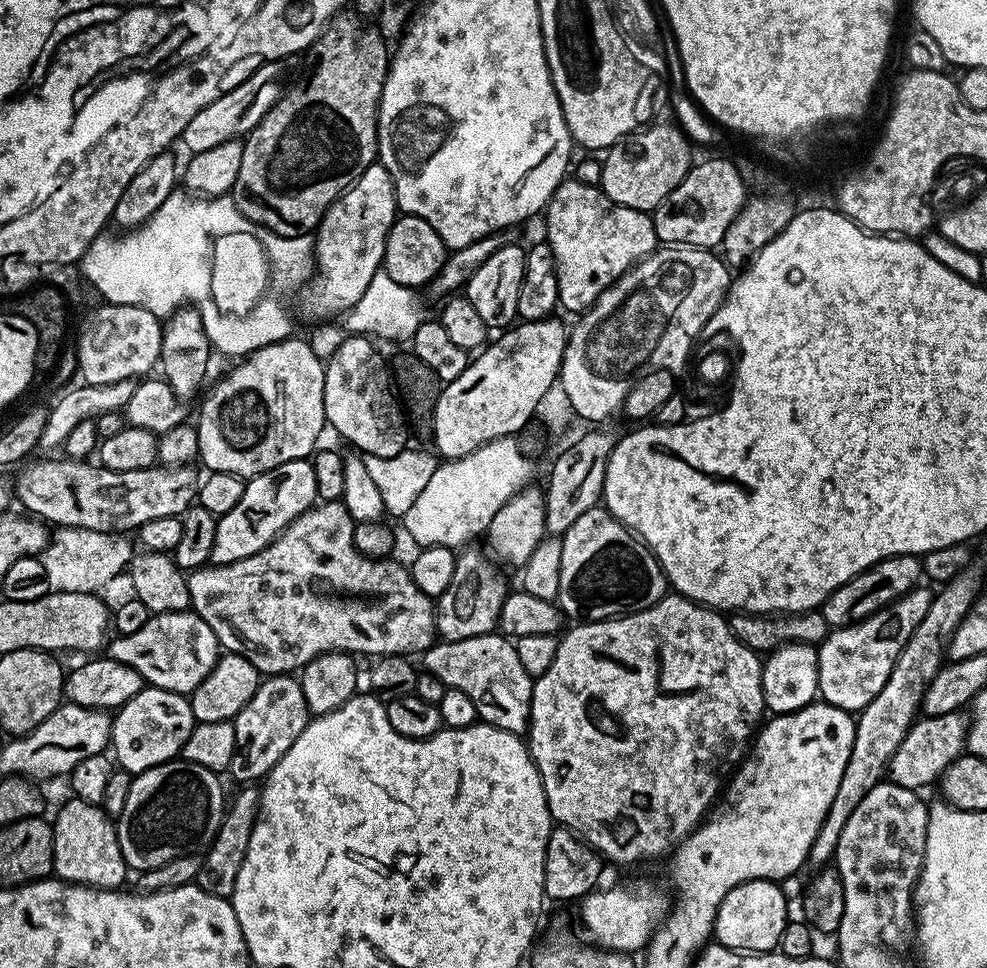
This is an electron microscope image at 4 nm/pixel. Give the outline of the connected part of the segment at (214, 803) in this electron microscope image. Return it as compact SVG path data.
M183 758L168 760L145 772L135 773L132 776L130 795L126 798L126 807L115 821L118 846L129 869L137 873L149 872L179 856L200 854L211 848L226 811L226 796L224 800L224 788L220 785L220 779L217 773L206 770L206 766L192 764Z

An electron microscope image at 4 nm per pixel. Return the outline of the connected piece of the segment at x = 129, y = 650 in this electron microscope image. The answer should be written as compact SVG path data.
M157 612L134 634L117 635L106 645L107 659L117 660L140 672L151 687L190 694L214 670L222 649L214 630L202 617L186 612Z

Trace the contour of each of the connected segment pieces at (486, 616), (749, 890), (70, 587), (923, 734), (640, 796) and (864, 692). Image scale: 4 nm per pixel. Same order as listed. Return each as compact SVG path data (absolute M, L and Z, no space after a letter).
M468 546L457 555L454 578L435 601L436 630L445 640L486 636L500 623L502 602L508 597L510 585L504 581L503 574L499 572L501 569L483 551L481 552L476 546Z
M751 880L742 882L722 898L722 906L718 906L716 915L716 927L714 929L715 943L733 948L735 952L770 952L779 945L782 938L782 930L786 930L790 919L788 913L788 900L779 883L775 880Z
M60 528L55 531L40 559L46 571L46 580L53 592L94 594L108 585L123 569L131 565L134 549L123 533L102 533L85 528Z
M963 711L951 712L950 714L938 714L937 716L924 716L917 719L912 729L906 734L902 746L894 752L894 758L888 763L887 779L893 784L913 790L924 790L927 784L932 784L943 777L944 772L953 764L959 756L965 755L968 742L968 725Z
M666 594L654 606L641 612L631 612L628 616L618 616L615 620L576 622L571 627L559 637L554 662L550 662L546 674L535 677L526 733L528 753L532 755L542 778L552 819L559 827L567 828L589 844L605 861L636 864L639 860L667 857L695 828L700 827L721 795L726 781L749 755L750 745L766 716L761 657L736 637L731 623L721 613L679 594Z
M924 587L911 588L905 596L865 620L829 631L818 646L818 696L823 703L859 714L872 701L874 694L886 686L886 678L890 678L890 670L894 670L902 646L910 642L910 634L914 634L918 622L926 618L926 610L930 610L934 592Z

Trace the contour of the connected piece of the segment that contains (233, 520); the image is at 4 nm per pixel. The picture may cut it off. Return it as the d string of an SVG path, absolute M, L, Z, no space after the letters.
M308 458L282 462L282 466L274 470L266 470L251 477L245 483L238 506L216 521L211 563L216 566L233 564L270 546L284 529L289 528L303 512L309 512L317 503L317 490L318 478L314 478L314 466Z

